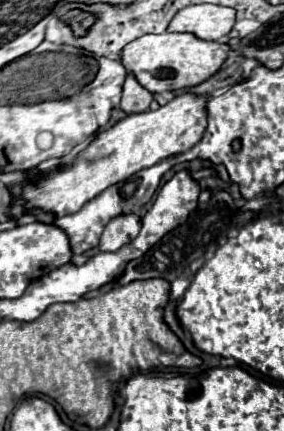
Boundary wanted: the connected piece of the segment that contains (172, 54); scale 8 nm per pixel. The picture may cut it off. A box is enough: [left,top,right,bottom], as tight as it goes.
[120,33,230,93]

